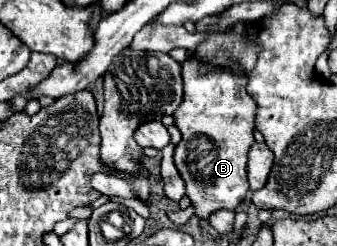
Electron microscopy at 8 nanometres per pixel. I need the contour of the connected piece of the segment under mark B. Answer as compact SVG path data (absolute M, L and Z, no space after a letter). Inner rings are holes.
M190 57L182 65L184 101L176 109L176 127L182 133L180 145L174 149L174 163L186 183L186 197L190 199L196 217L208 221L210 213L220 209L236 209L248 193L246 159L254 143L256 103L246 93L246 77L234 75L226 69L214 69L200 75L198 61ZM204 137L210 143L190 143L190 139Z

